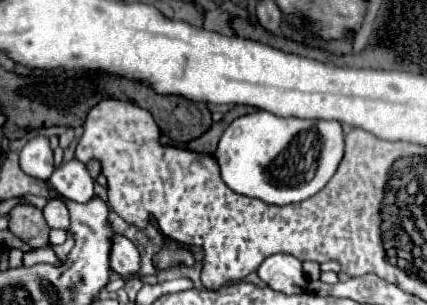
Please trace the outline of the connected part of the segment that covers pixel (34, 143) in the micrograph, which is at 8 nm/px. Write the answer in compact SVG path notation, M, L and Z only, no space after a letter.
M46 136L32 138L20 152L20 166L26 174L38 180L48 180L54 172L50 140Z

